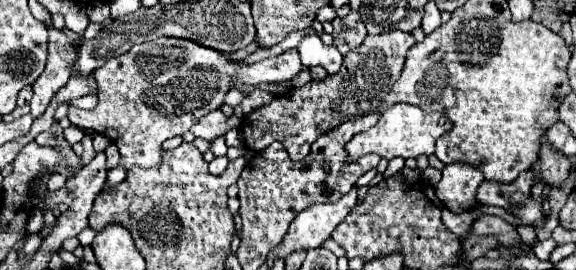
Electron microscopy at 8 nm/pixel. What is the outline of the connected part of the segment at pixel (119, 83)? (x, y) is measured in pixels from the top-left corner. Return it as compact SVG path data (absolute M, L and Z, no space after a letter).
M160 37L156 41L134 45L130 51L108 59L100 69L92 73L96 87L98 87L98 105L94 109L68 109L68 119L78 129L90 129L108 137L120 149L120 167L130 169L132 165L152 167L160 161L160 147L166 139L184 135L194 123L198 123L210 111L216 111L224 105L224 95L230 89L230 81L236 85L250 85L258 87L260 83L284 83L290 81L300 71L300 55L298 49L288 49L276 57L262 59L258 63L244 63L232 61L228 53L220 53L216 49L208 49L188 39L174 39L174 37Z

